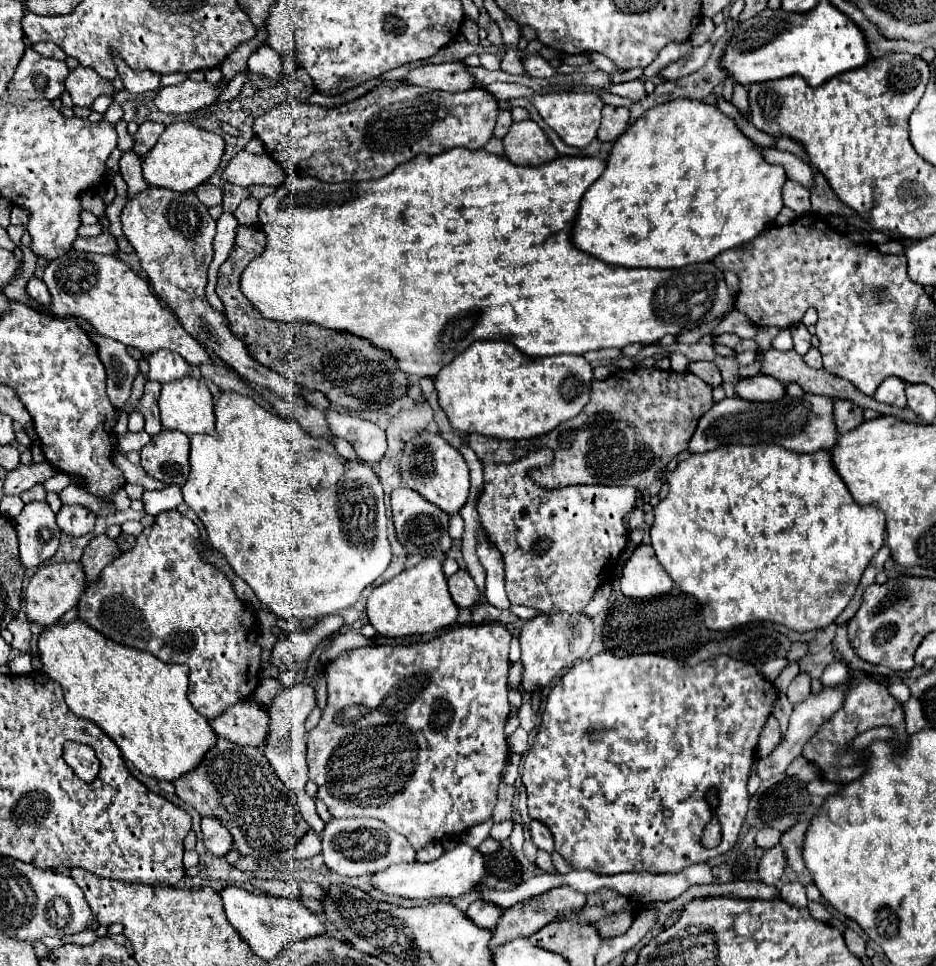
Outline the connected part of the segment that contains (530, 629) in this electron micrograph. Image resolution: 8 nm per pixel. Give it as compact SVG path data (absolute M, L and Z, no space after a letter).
M583 613L579 615L543 615L529 619L519 635L521 641L521 687L533 693L537 687L547 687L563 671L571 669L573 661L583 657L593 641L593 623Z

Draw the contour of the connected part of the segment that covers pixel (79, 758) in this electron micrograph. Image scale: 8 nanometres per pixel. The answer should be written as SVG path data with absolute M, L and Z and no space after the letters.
M67 743L63 757L81 781L85 781L85 783L95 781L95 777L99 773L99 761L91 747L79 745L79 743Z

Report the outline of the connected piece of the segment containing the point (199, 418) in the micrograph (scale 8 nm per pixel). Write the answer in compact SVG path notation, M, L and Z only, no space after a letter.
M183 377L179 381L171 381L163 385L161 397L159 397L159 409L161 409L161 423L165 429L181 431L185 435L215 435L215 413L213 413L213 395L207 389L205 381L195 377Z

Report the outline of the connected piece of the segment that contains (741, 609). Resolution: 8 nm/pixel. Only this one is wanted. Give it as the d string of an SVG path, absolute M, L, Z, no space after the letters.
M751 445L751 447L719 447L707 453L693 453L677 465L677 471L669 477L669 495L653 507L655 521L651 527L651 545L657 553L659 563L669 573L673 583L683 591L693 595L703 611L703 621L709 629L727 631L753 621L771 621L785 625L797 633L815 631L831 625L837 615L849 605L859 579L869 565L871 557L881 549L885 541L885 515L877 507L861 507L853 501L843 479L835 473L831 465L831 455L825 449L815 453L795 453L779 445Z

